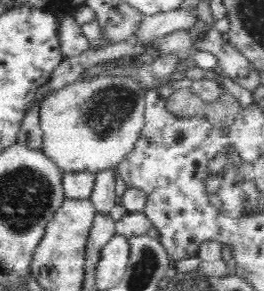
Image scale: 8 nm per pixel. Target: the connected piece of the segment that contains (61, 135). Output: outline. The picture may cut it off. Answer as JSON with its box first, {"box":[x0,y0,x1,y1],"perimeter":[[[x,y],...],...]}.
{"box":[40,77,145,174],"perimeter":[[[98,77],[91,81],[76,78],[71,85],[54,91],[42,100],[40,108],[40,125],[44,131],[41,152],[60,168],[62,173],[82,174],[100,172],[117,168],[124,162],[138,141],[144,125],[145,114],[144,90],[132,79],[106,79]]]}

